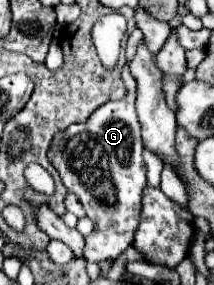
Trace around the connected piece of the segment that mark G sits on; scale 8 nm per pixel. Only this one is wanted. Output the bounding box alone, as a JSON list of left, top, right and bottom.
[49,29,147,263]

